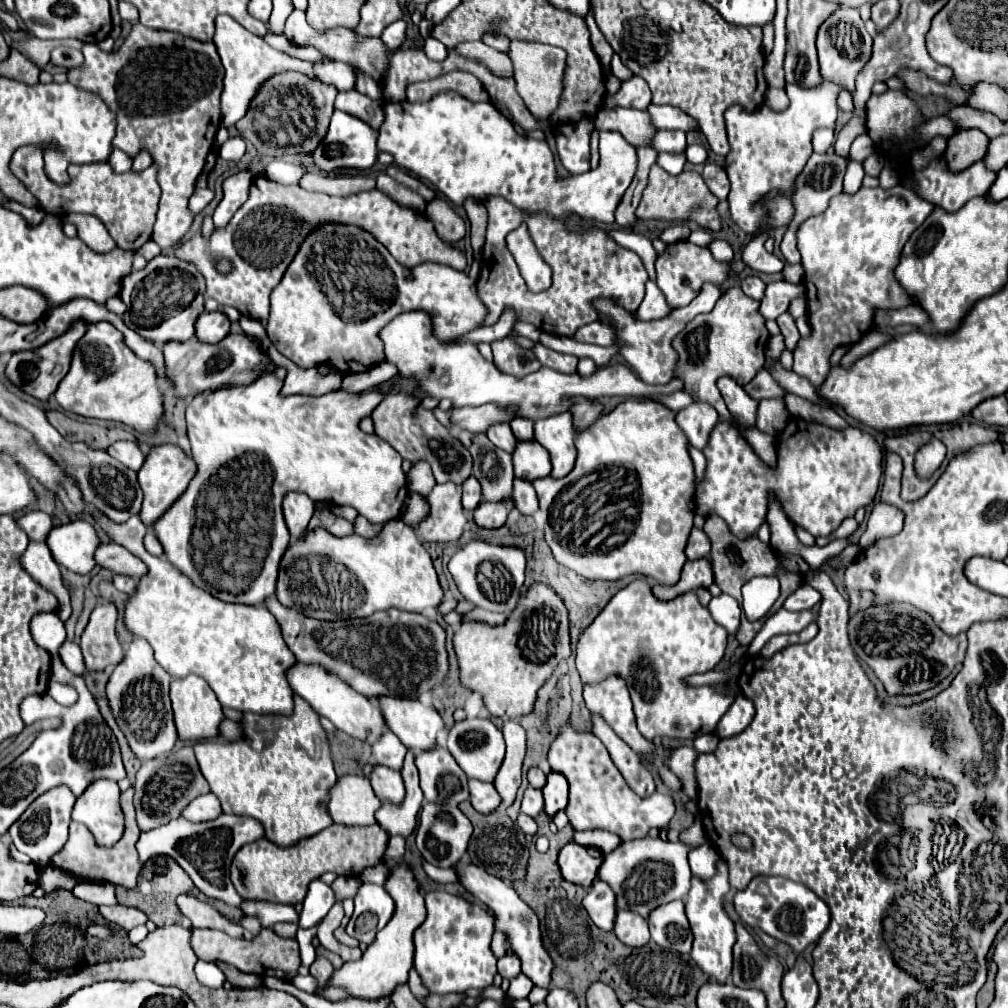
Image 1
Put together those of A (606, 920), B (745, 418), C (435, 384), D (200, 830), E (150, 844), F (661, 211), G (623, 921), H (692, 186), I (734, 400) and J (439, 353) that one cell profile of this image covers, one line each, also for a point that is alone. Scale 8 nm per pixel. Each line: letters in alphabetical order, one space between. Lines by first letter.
A
B I
C J
D E
F H
G

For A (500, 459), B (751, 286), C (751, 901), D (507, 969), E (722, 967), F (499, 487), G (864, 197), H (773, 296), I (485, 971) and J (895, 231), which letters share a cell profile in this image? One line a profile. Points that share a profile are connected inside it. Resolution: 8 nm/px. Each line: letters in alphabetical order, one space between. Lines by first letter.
A F
B
C
D
E
G J
H
I

